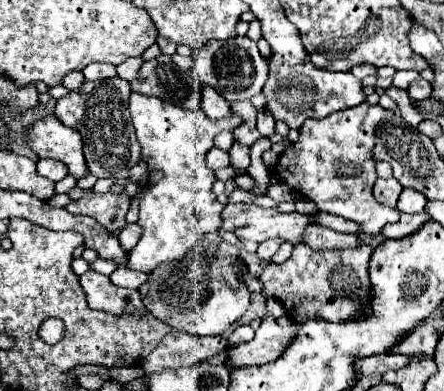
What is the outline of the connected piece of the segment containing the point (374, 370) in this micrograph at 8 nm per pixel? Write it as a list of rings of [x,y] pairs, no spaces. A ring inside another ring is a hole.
[[[383,353],[383,355],[355,359],[355,371],[357,375],[383,375],[389,369],[401,369],[405,363],[409,363],[409,357],[405,355]]]

